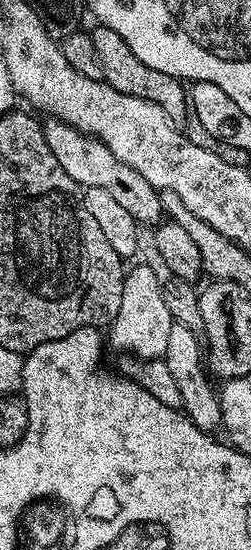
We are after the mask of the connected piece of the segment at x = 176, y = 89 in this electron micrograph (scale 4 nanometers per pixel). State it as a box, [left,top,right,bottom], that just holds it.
[91,25,188,125]

